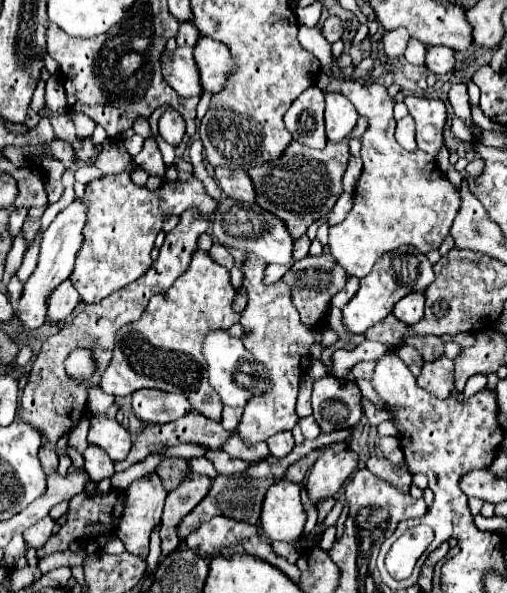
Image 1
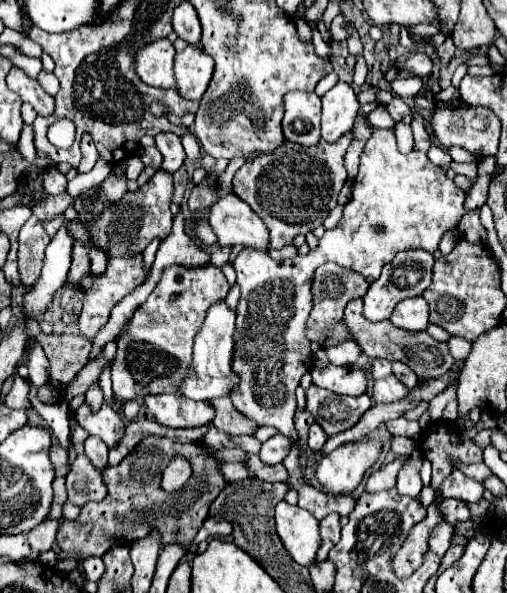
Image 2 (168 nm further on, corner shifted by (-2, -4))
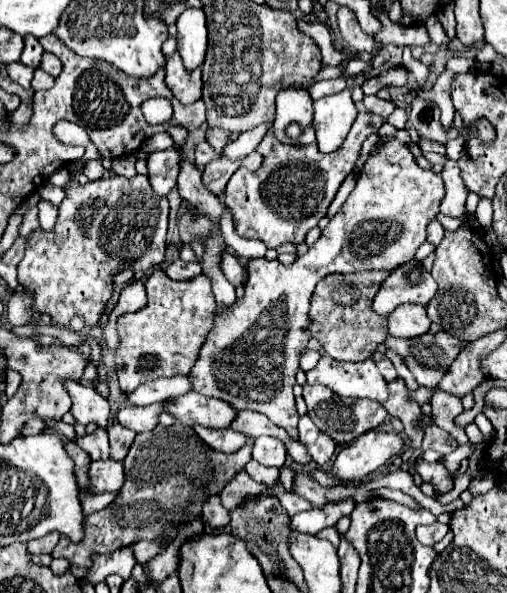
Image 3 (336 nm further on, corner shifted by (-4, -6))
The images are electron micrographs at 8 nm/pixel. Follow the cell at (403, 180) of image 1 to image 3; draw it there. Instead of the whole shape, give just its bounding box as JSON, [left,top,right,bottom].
[191,136,445,440]

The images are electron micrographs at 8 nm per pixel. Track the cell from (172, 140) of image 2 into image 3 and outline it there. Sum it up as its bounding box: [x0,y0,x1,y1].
[147,148,179,196]

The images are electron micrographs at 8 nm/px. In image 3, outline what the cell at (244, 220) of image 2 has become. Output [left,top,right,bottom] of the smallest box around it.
[177,156,227,222]

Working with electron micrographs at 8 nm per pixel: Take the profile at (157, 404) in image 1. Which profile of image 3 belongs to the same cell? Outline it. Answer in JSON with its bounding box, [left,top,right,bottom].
[165,392,235,428]

